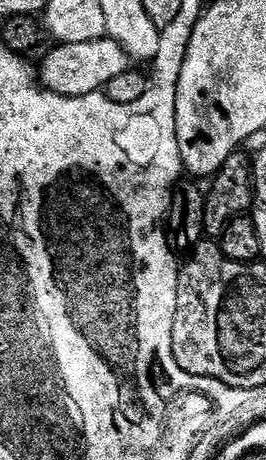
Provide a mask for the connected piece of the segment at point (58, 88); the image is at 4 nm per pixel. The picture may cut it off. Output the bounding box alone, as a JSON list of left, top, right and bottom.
[39,38,133,97]

